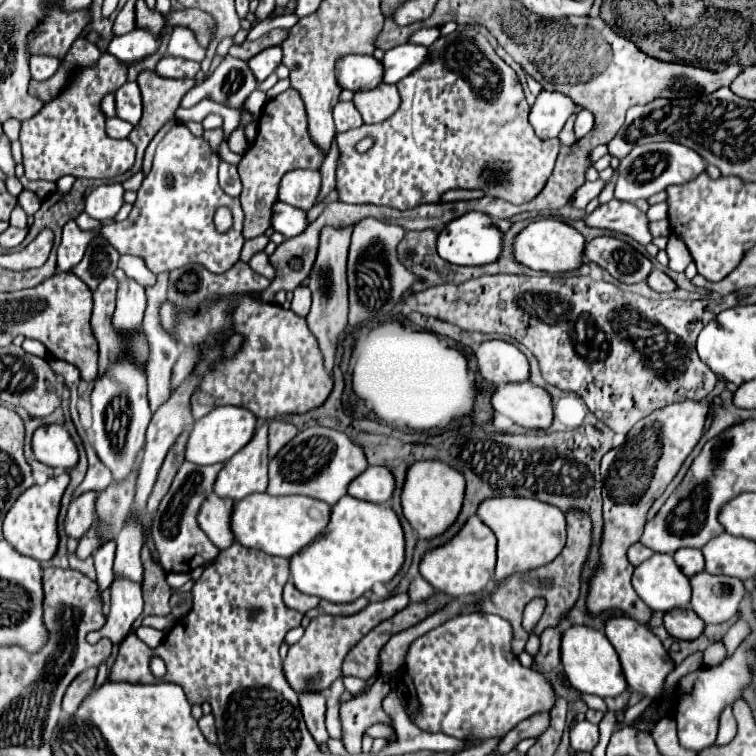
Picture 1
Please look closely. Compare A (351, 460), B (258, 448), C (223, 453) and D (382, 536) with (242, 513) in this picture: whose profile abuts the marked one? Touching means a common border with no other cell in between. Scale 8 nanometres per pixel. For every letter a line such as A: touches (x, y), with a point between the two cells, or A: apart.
A: touches (299, 494)
B: touches (250, 495)
C: apart
D: touches (317, 536)

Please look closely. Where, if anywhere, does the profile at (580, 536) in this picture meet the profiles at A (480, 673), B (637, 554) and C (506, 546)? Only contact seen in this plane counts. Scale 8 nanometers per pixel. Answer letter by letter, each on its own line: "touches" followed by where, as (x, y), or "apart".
A: touches (508, 622)
B: apart
C: touches (546, 563)

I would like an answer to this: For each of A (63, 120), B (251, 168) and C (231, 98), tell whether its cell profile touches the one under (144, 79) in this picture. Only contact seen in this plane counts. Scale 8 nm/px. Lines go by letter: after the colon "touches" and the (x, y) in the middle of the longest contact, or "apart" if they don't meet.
A: touches (135, 152)
B: apart
C: touches (187, 91)

